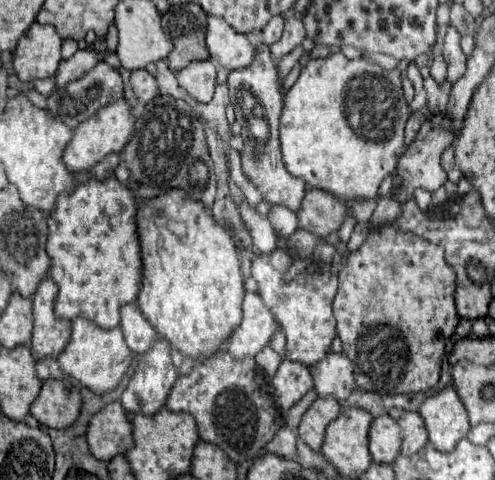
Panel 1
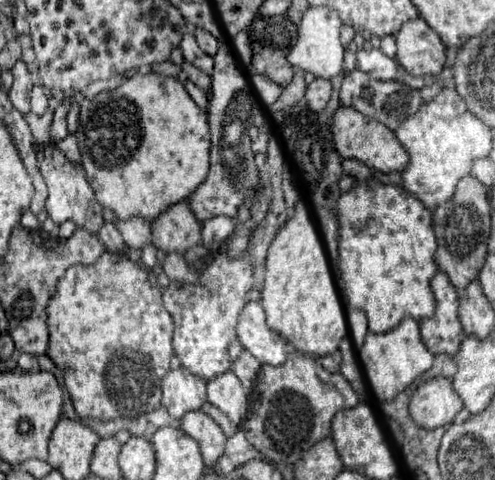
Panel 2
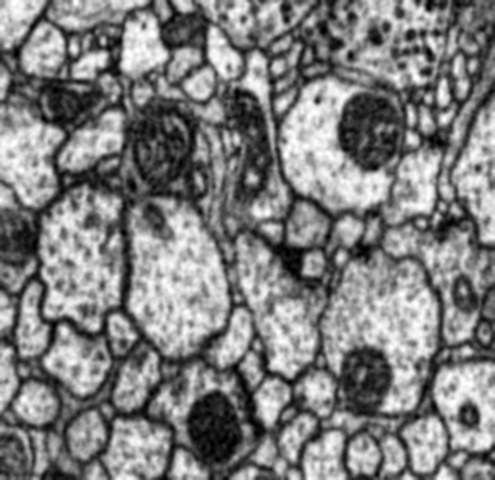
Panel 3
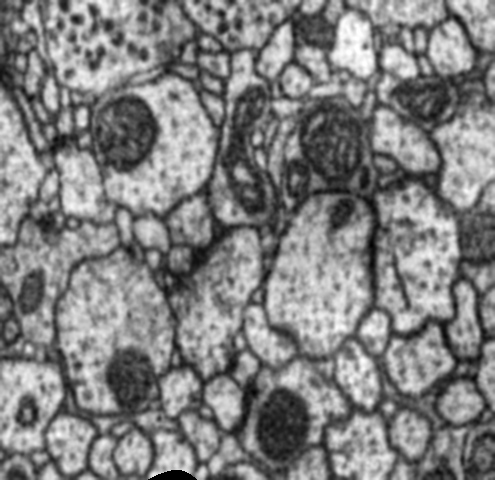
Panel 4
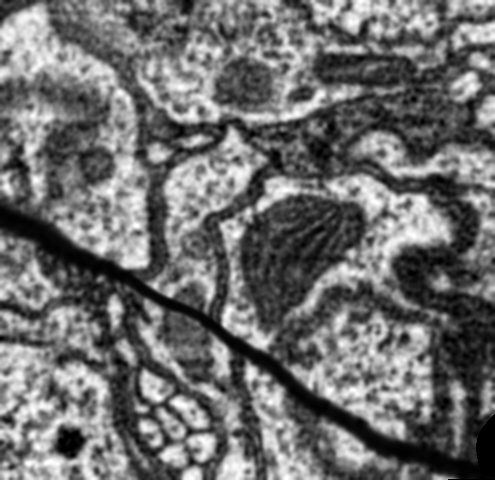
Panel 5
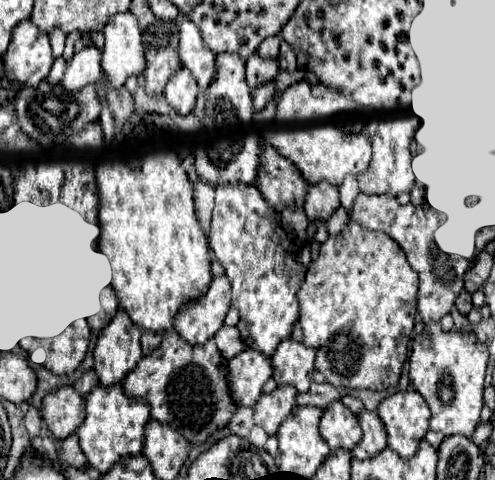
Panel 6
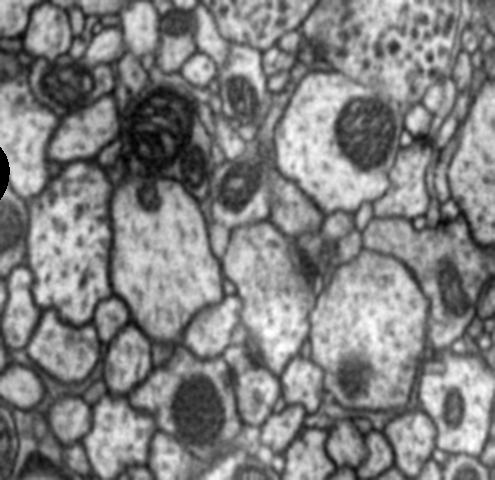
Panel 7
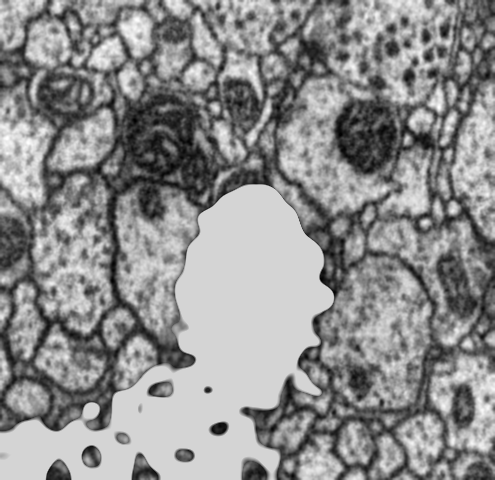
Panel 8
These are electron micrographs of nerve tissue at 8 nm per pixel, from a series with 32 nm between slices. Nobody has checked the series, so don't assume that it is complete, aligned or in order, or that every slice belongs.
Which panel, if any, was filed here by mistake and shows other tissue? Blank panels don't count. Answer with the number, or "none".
5

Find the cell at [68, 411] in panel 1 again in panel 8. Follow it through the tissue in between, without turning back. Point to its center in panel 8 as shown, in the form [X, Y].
[26, 398]

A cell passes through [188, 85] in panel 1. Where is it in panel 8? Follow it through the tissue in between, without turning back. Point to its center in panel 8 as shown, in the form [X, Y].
[198, 76]

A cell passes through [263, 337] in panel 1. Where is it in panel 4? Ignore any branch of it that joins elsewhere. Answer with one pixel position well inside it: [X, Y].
[274, 349]

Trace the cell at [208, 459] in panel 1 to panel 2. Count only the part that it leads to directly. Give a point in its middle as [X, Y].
[315, 472]

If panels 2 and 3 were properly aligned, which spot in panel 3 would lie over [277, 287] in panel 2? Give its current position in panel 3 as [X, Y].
[216, 292]

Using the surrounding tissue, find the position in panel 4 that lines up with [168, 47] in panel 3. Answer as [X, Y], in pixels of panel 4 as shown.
[326, 47]

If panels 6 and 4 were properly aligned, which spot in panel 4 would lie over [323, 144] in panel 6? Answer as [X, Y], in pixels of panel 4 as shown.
[151, 179]

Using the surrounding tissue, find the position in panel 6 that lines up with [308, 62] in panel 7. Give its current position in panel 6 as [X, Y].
[290, 71]

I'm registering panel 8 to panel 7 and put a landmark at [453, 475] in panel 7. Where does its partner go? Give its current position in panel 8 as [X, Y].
[465, 474]

